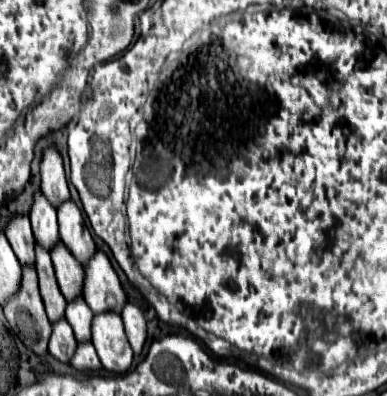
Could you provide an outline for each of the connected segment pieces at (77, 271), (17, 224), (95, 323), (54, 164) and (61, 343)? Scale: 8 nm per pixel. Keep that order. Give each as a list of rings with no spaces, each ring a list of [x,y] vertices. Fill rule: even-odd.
[[[58,240],[52,250],[52,264],[56,270],[56,278],[58,278],[58,286],[64,294],[64,298],[70,302],[72,298],[82,294],[82,280],[84,280],[84,270],[82,264],[72,256],[72,252],[64,246],[62,240]]]
[[[12,214],[4,226],[4,234],[20,264],[34,264],[34,234],[28,222],[28,214]]]
[[[100,312],[92,318],[92,344],[100,362],[110,372],[126,372],[132,364],[132,348],[126,340],[122,318],[116,312]]]
[[[48,144],[42,152],[40,178],[42,178],[40,190],[46,194],[46,198],[52,202],[52,206],[58,206],[60,202],[64,202],[70,196],[64,162],[54,144]]]
[[[58,318],[52,324],[52,336],[48,342],[48,352],[58,358],[60,362],[70,362],[72,354],[76,350],[76,338],[72,334],[72,326],[66,318]]]

